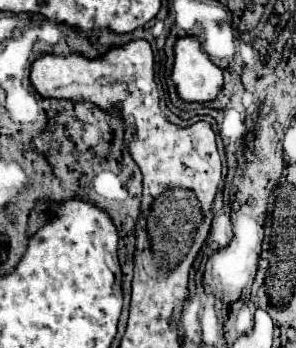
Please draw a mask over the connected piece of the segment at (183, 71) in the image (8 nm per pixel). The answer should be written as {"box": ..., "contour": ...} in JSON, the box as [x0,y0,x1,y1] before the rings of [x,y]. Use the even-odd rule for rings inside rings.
{"box":[170,35,224,103],"contour":[[[196,35],[176,39],[170,77],[178,97],[186,103],[214,101],[224,85],[224,71],[212,63]]]}

